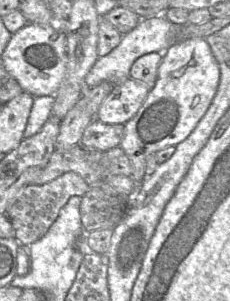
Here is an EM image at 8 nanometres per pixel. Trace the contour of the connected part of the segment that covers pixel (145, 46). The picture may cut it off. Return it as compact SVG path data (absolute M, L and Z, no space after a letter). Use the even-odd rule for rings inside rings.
M164 16L141 18L141 21L131 31L122 35L120 43L107 55L99 57L87 73L84 83L92 88L107 81L114 86L128 79L132 64L140 56L151 52L164 52L178 40L178 29L182 24L173 24Z

